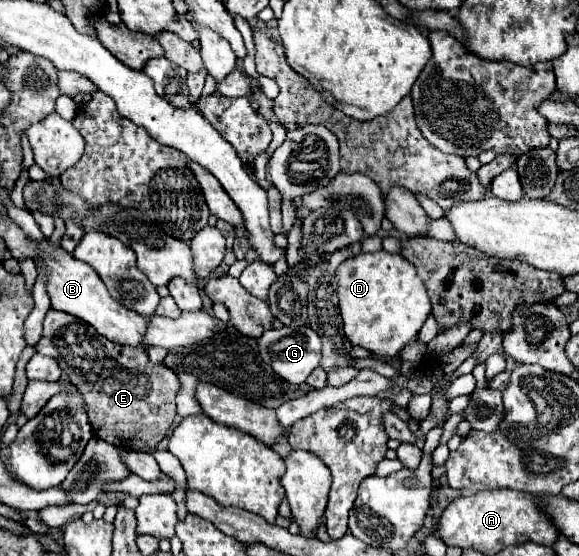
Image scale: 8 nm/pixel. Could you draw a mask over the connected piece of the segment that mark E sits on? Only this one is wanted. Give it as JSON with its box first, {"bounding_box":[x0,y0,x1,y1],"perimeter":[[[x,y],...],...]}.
{"bounding_box":[36,310,180,450],"perimeter":[[[48,310],[36,348],[44,356],[52,356],[78,388],[86,404],[88,422],[98,438],[128,450],[140,444],[152,444],[156,448],[166,436],[176,416],[174,398],[180,382],[170,368],[152,364],[146,350],[114,344],[90,324],[58,310]]]}

